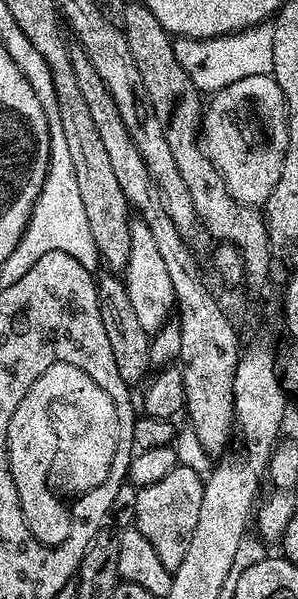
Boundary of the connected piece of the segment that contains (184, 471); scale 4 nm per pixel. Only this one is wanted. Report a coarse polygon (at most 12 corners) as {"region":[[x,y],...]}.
{"region":[[178,464],[136,495],[133,528],[184,563],[204,478]]}

